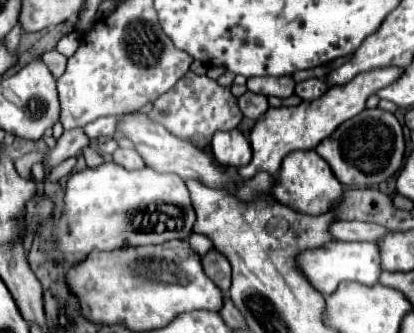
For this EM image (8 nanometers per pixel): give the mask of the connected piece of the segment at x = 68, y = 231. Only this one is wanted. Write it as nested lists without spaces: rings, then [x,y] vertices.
[[[105,162],[99,168],[85,168],[81,172],[75,172],[69,176],[67,188],[65,188],[65,214],[57,220],[57,232],[55,232],[55,244],[61,252],[79,252],[79,254],[89,254],[91,250],[117,250],[123,246],[141,246],[141,244],[163,244],[167,240],[173,238],[187,238],[193,232],[193,224],[195,224],[195,210],[191,210],[191,198],[187,194],[187,186],[185,182],[175,176],[175,174],[159,174],[155,170],[151,170],[149,166],[145,166],[143,170],[125,170],[123,166],[115,164],[115,162]]]

